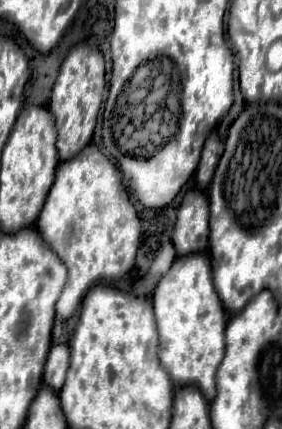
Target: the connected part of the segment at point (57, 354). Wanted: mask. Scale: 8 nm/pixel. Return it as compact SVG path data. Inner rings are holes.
M53 345L45 363L45 373L43 373L43 383L51 387L51 391L59 393L63 387L63 379L69 367L69 349L67 345Z

